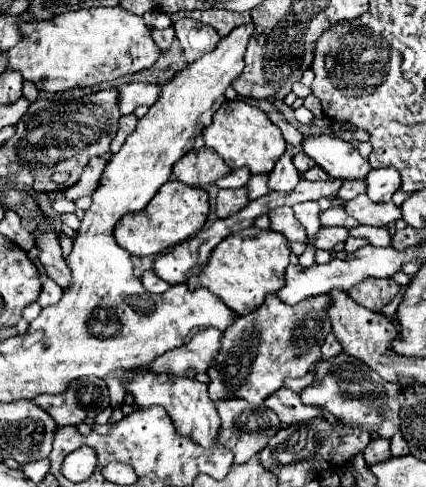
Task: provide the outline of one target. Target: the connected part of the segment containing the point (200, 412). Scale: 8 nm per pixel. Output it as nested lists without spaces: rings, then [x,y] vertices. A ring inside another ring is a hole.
[[[137,374],[137,378],[129,378],[129,390],[139,408],[151,408],[155,404],[163,406],[171,416],[177,434],[191,438],[195,444],[203,448],[217,448],[219,434],[219,414],[207,394],[207,384],[201,384],[193,378],[169,378],[167,374]]]

